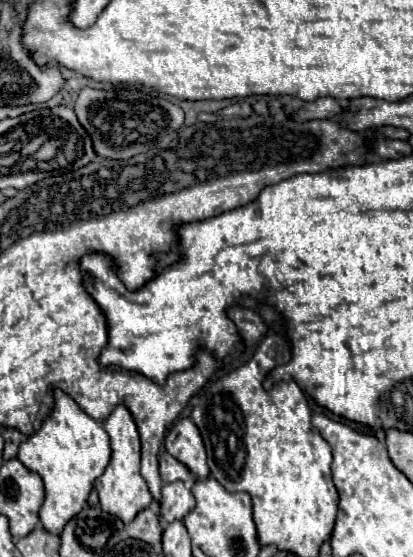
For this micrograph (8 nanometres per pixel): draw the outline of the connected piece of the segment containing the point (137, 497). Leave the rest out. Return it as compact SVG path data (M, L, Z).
M122 404L116 406L114 412L108 416L108 420L104 422L104 430L110 436L112 458L110 458L110 464L104 470L104 474L96 480L94 488L100 496L100 508L106 514L120 518L124 524L130 524L136 518L136 514L140 510L148 508L154 500L148 490L146 480L140 474L140 436L138 436L136 424L134 424L128 408L124 408Z

